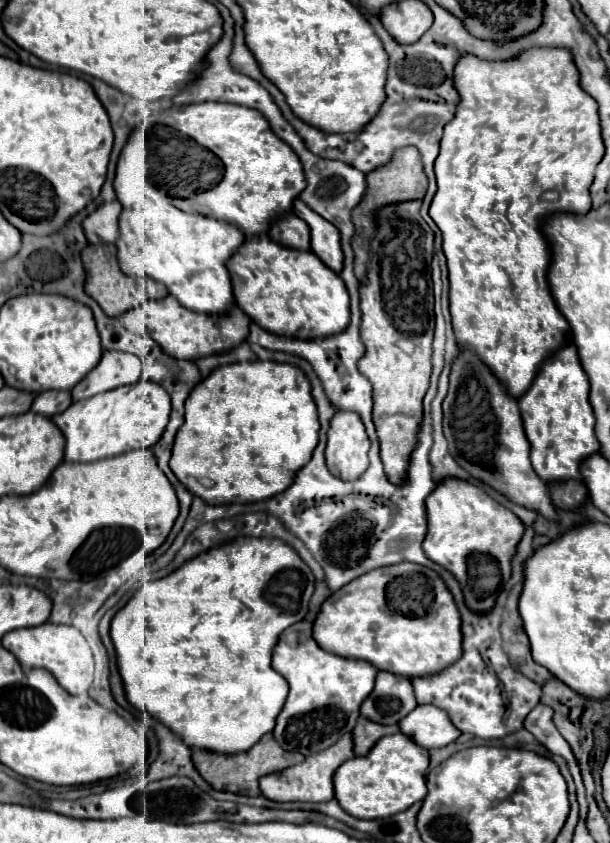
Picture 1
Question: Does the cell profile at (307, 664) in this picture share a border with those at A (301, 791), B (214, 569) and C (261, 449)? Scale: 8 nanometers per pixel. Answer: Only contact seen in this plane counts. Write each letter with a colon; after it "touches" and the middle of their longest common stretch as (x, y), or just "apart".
A: touches (330, 745)
B: touches (279, 673)
C: apart

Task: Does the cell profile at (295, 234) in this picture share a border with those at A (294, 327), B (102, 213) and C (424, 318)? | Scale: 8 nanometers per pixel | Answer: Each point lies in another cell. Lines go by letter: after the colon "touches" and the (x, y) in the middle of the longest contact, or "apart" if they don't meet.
A: touches (285, 246)
B: apart
C: apart

